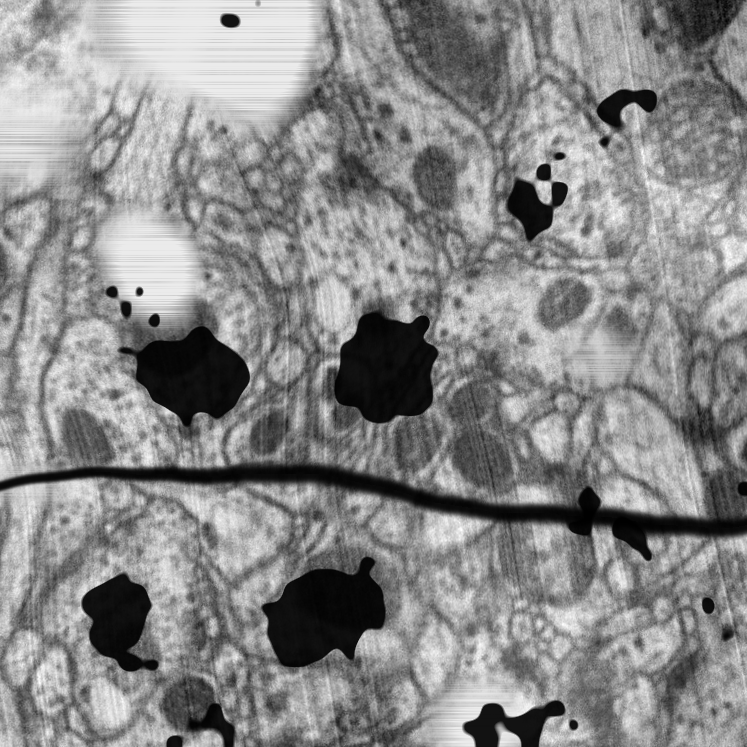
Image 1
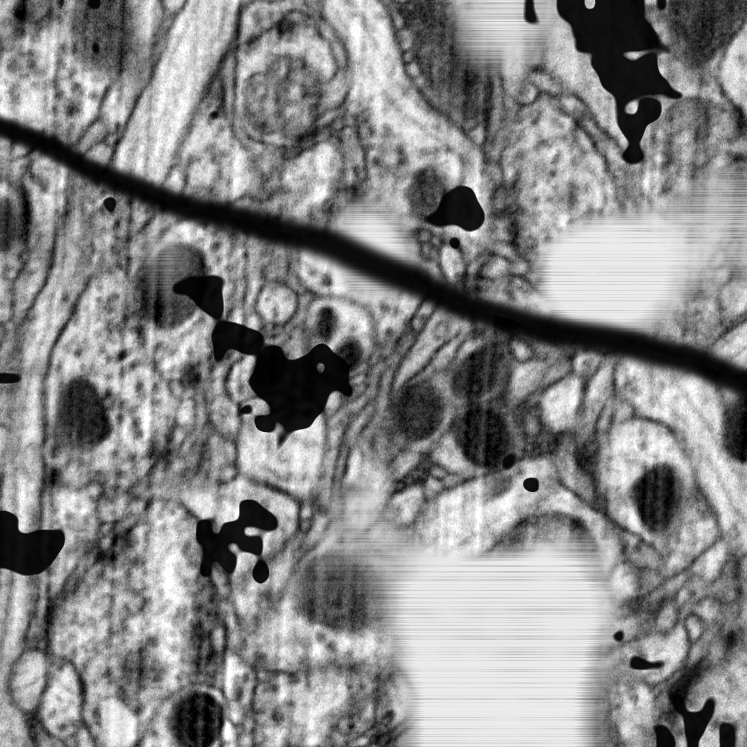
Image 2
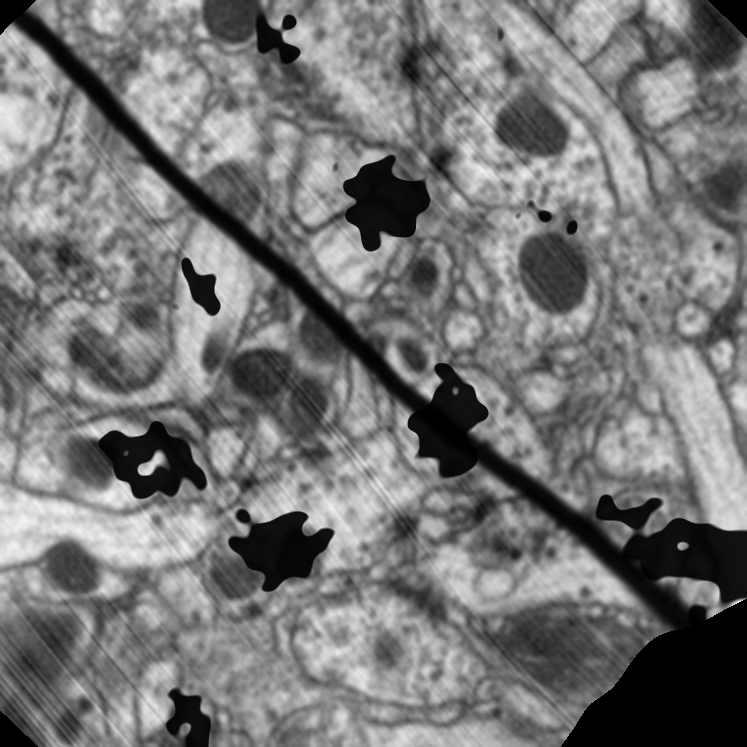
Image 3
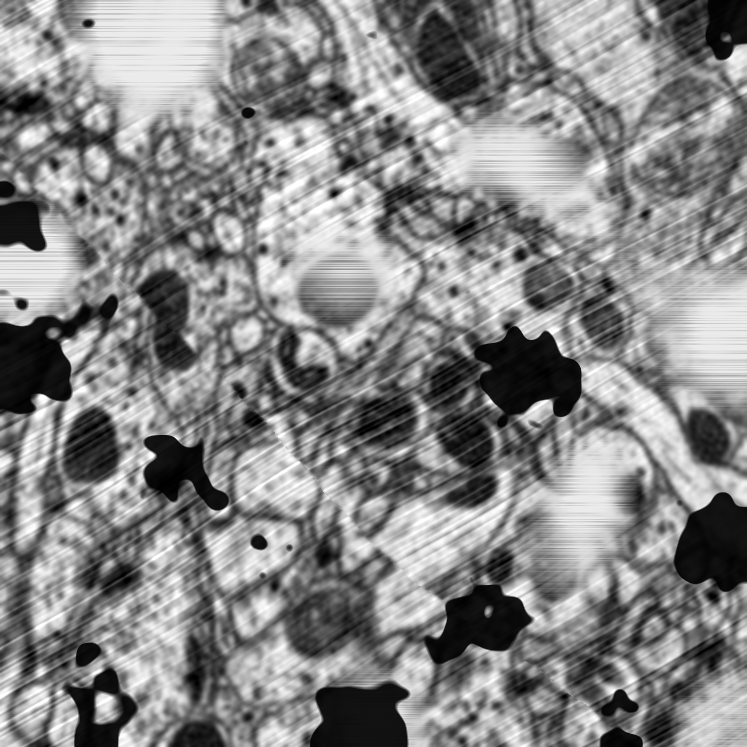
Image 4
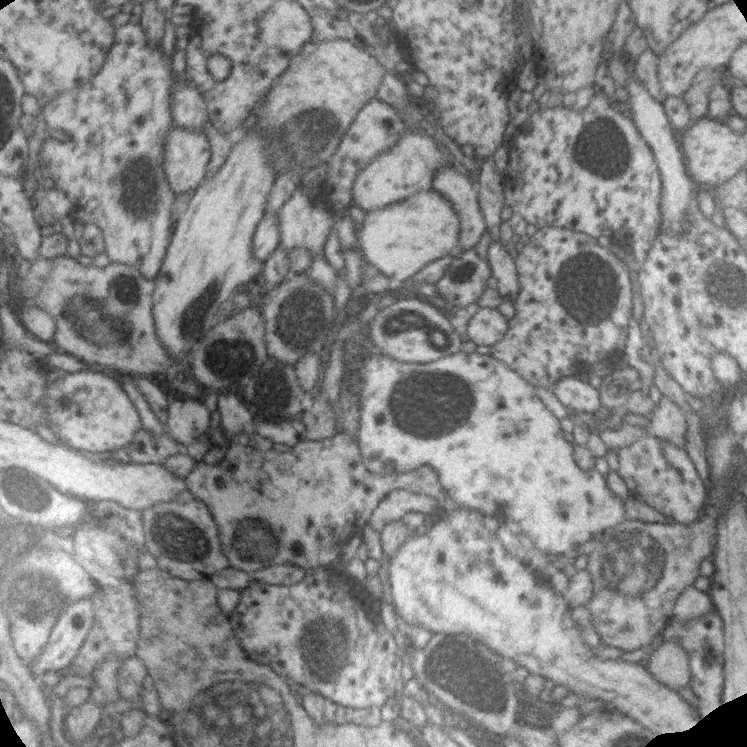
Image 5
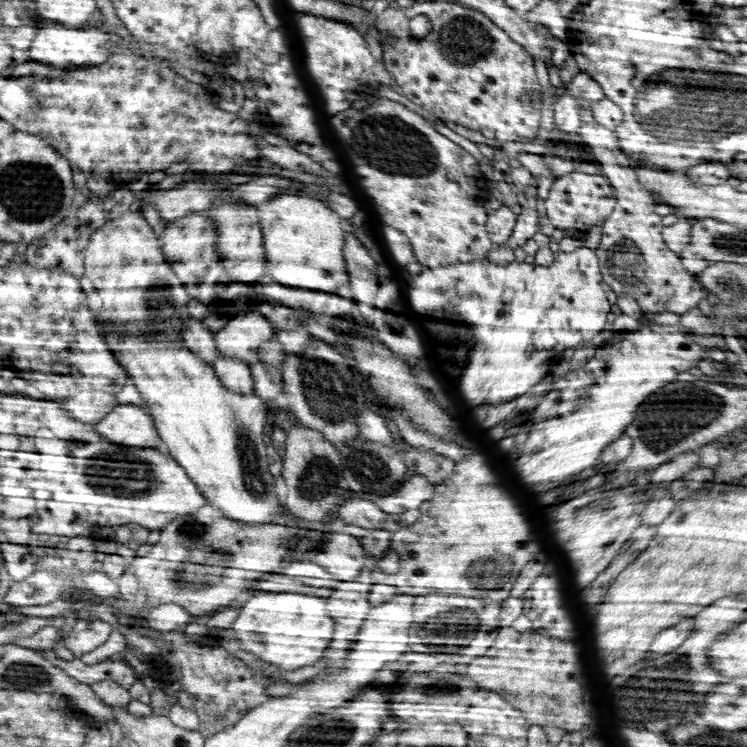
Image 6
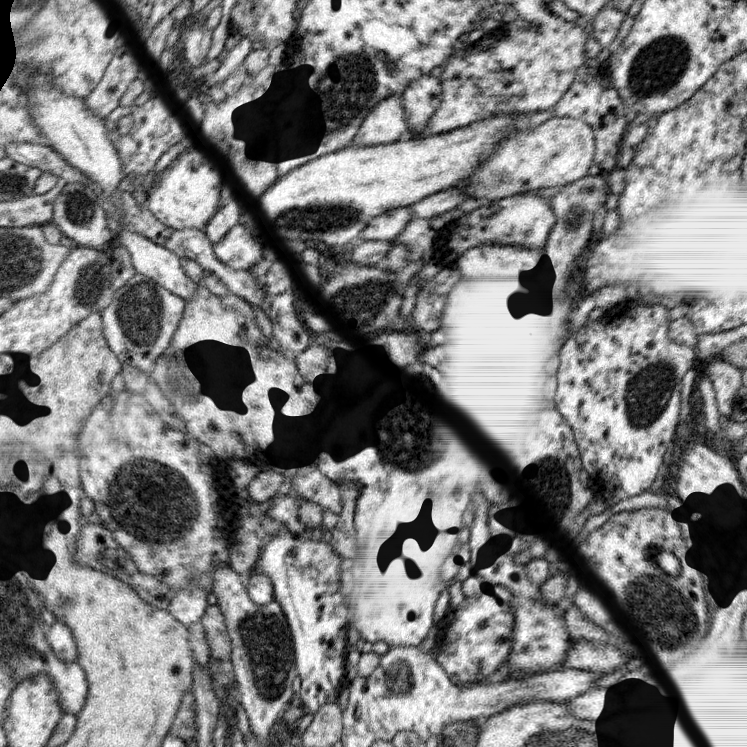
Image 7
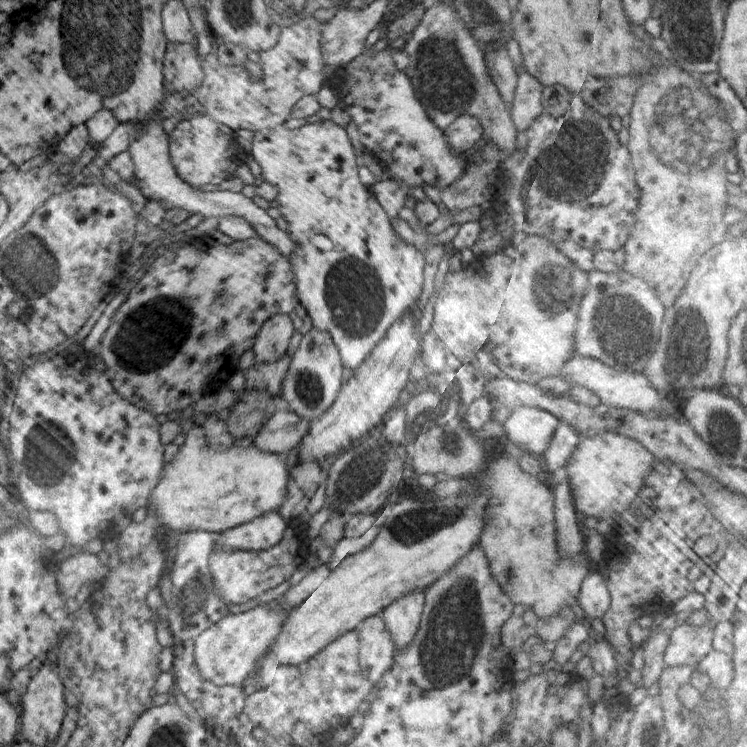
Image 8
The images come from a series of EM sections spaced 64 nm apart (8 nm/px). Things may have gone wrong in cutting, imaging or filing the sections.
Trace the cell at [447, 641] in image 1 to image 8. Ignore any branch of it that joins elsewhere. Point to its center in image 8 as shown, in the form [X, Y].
[402, 618]

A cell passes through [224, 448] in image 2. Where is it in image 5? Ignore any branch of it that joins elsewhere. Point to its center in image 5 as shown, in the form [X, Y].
[461, 191]

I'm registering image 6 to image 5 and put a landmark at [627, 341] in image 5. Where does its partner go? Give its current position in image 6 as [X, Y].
[470, 156]

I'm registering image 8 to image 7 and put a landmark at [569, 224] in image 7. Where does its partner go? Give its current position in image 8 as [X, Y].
[197, 589]

